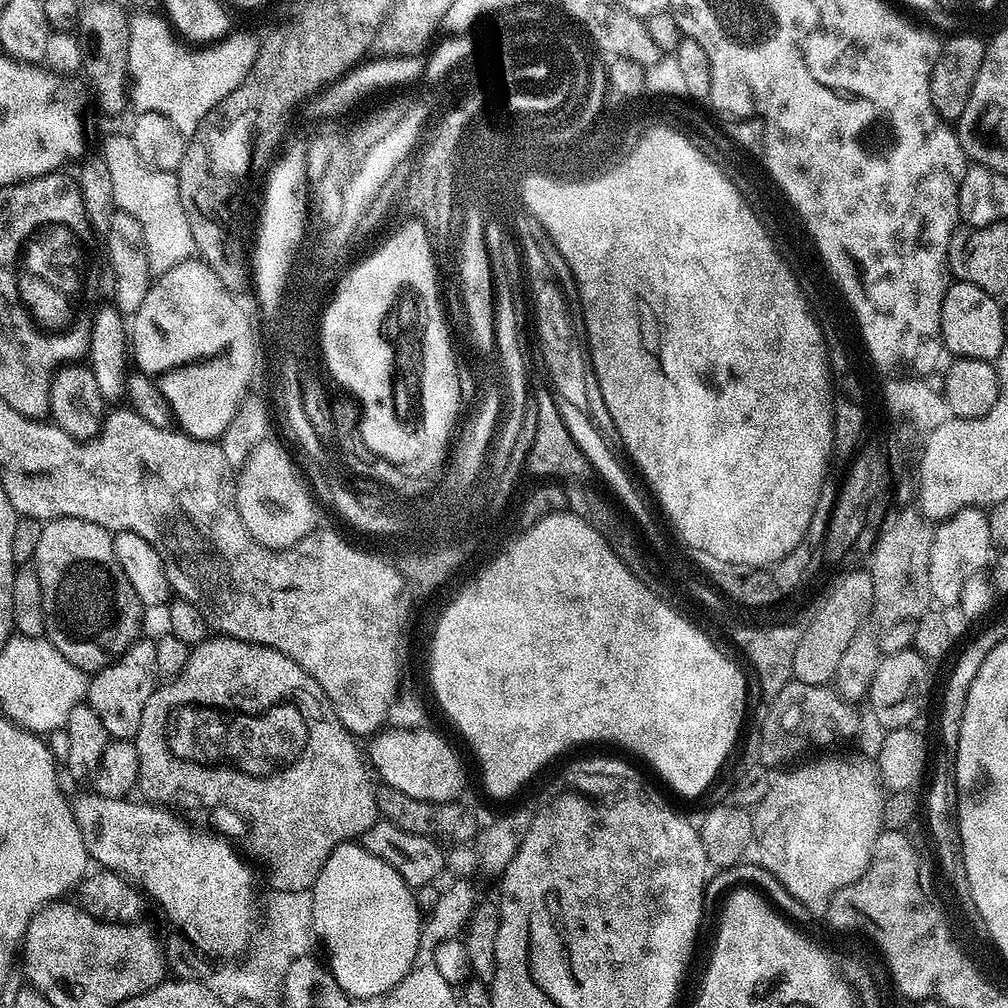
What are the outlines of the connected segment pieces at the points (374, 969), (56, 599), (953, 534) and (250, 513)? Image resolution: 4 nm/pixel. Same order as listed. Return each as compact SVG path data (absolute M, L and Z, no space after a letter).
M355 841L336 845L311 890L314 896L313 924L319 941L328 952L326 962L335 980L351 999L383 997L408 974L424 931L415 891L392 866L375 858Z
M82 518L50 520L44 524L34 561L42 586L44 636L85 674L99 672L141 635L142 605L114 558L112 538L107 528Z
M964 508L960 512L955 512L949 519L937 523L930 546L930 594L933 601L941 609L955 609L960 603L962 586L966 586L966 578L970 578L970 574L975 572L985 571L993 559L992 552L994 556L988 517L981 509Z
M272 438L261 440L246 457L244 464L239 465L234 480L234 503L244 523L244 530L267 548L290 548L309 536L318 524L317 501L309 485L300 472L296 473L296 464L288 457L287 450L275 444Z

